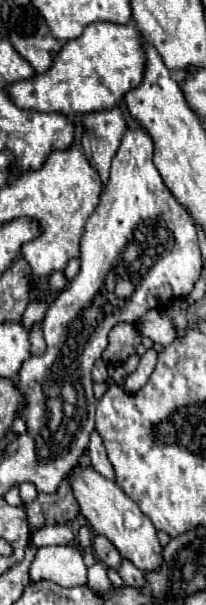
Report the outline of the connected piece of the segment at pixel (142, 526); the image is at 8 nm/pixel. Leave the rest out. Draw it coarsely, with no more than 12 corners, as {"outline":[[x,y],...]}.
{"outline":[[73,469],[97,535],[143,573],[161,567],[157,529],[113,481]]}

